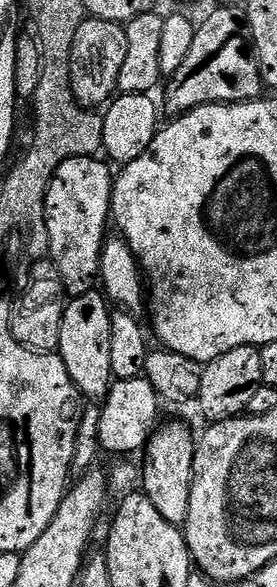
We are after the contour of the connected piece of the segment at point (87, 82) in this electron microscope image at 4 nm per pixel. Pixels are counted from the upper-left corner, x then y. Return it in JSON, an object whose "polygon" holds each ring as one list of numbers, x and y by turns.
{"polygon":[[97,17,84,20,74,35,70,55,70,79,77,103,89,111,107,106,117,92,118,75,122,75,122,63,125,60,126,31,121,22]]}

